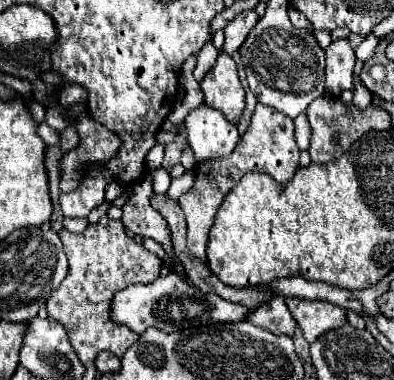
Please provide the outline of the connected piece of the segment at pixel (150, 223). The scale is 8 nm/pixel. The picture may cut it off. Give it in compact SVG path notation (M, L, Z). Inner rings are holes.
M145 172L143 180L139 180L139 182L133 184L133 194L121 206L121 210L123 210L121 222L123 222L123 226L129 232L133 232L133 234L137 234L141 238L153 238L153 240L157 240L165 248L165 252L177 262L177 274L183 280L187 280L185 268L175 258L175 252L173 252L173 246L171 246L171 240L169 240L167 222L149 204L151 194L153 194L153 178L151 178L151 172Z

